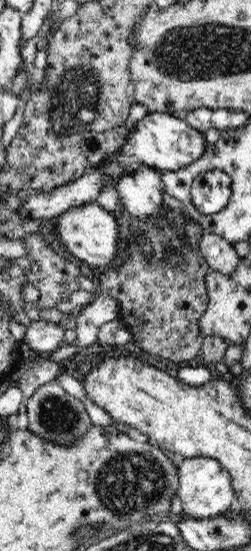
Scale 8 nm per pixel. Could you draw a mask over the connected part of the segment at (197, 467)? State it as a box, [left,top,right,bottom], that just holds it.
[176,455,235,519]

